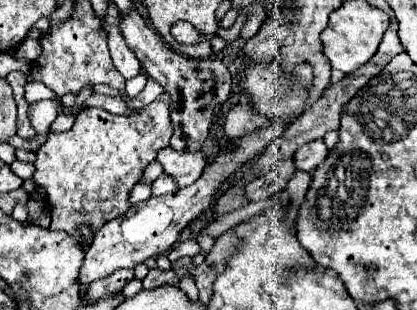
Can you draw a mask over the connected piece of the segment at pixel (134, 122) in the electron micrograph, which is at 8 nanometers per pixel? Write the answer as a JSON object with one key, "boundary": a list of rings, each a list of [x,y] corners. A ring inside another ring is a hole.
{"boundary":[[[167,93],[147,105],[141,113],[129,117],[111,115],[99,107],[87,107],[77,115],[75,125],[69,131],[49,133],[47,141],[37,151],[37,171],[33,175],[33,181],[47,189],[51,207],[49,229],[67,231],[81,245],[89,247],[91,241],[85,241],[81,227],[87,225],[95,235],[101,225],[131,207],[127,203],[131,187],[139,181],[143,169],[157,157],[157,151],[169,147],[171,133]]]}

